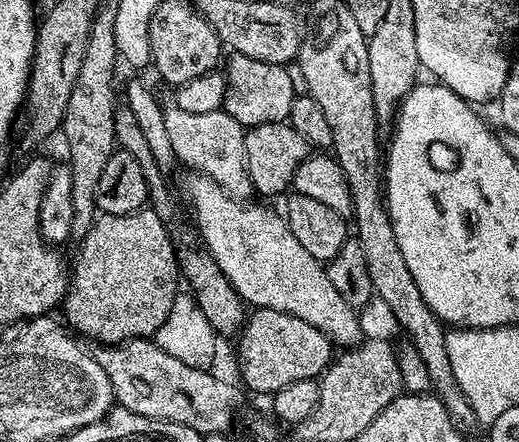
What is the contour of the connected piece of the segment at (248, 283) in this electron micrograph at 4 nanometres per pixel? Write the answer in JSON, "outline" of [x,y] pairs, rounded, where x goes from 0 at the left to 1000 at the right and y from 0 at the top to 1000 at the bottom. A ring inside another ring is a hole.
{"outline":[[[380,389],[360,391],[351,412],[351,430],[374,473],[374,502],[389,527],[387,554],[403,566],[408,588],[424,597],[424,615],[439,624],[447,652],[462,667],[468,686],[499,701],[530,701],[570,715],[586,724],[586,733],[601,733],[617,751],[624,751],[638,776],[651,787],[676,787],[699,771],[697,738],[690,731],[692,704],[647,661],[640,633],[632,633],[622,595],[609,590],[595,570],[582,559],[578,543],[563,534],[549,491],[513,466],[489,457],[497,452],[468,452],[443,448],[401,398]]]}

